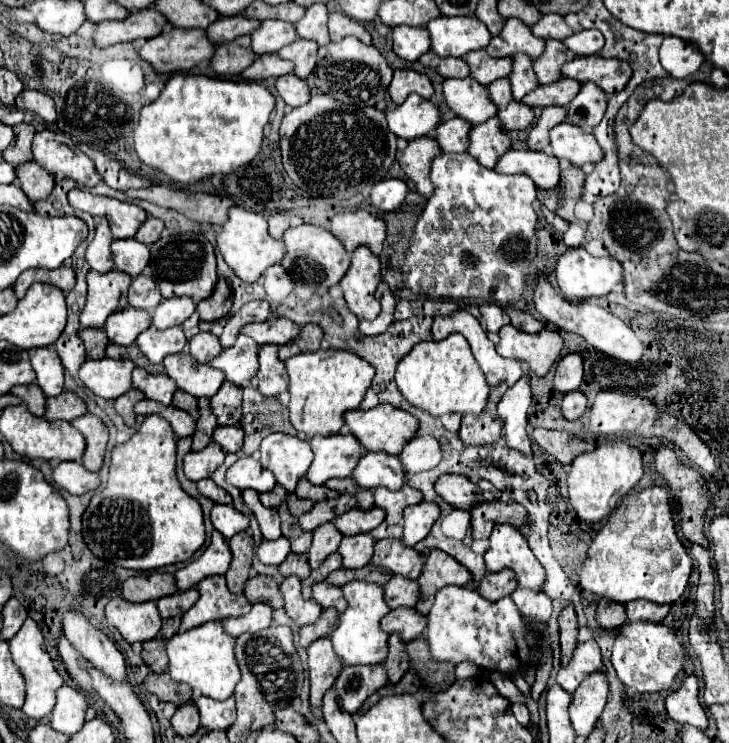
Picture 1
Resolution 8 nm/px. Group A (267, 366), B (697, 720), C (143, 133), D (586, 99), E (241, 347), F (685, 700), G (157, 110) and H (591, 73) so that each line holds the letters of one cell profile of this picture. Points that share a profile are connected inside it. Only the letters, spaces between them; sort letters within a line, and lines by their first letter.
A
B F
C G
D
E
H

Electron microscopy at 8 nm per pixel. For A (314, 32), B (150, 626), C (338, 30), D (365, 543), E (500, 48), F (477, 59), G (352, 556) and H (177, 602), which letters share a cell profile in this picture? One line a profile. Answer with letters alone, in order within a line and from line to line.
A
B
C
D G
E
F
H

